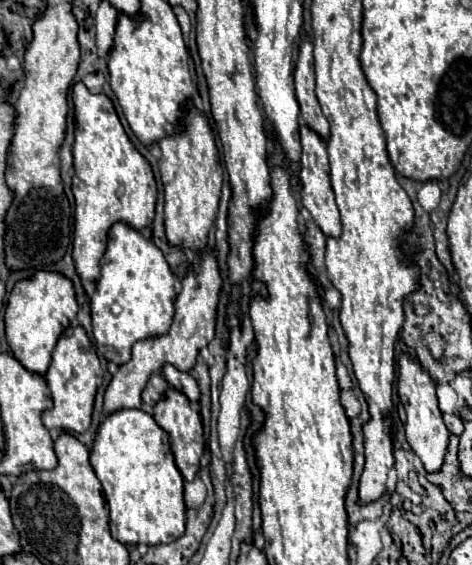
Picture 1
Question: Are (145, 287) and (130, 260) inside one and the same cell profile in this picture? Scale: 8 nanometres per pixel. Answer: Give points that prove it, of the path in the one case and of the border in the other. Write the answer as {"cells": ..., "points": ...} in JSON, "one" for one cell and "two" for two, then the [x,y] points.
{"cells":"one","points":[[139,282]]}

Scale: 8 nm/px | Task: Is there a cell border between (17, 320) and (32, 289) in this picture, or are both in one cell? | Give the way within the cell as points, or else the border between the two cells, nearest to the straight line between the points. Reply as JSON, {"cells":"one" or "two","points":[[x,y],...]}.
{"cells":"one","points":[[37,302]]}

